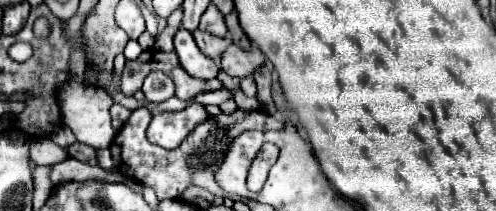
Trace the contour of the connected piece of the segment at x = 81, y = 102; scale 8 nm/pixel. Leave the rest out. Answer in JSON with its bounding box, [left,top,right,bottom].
[58,80,116,150]

